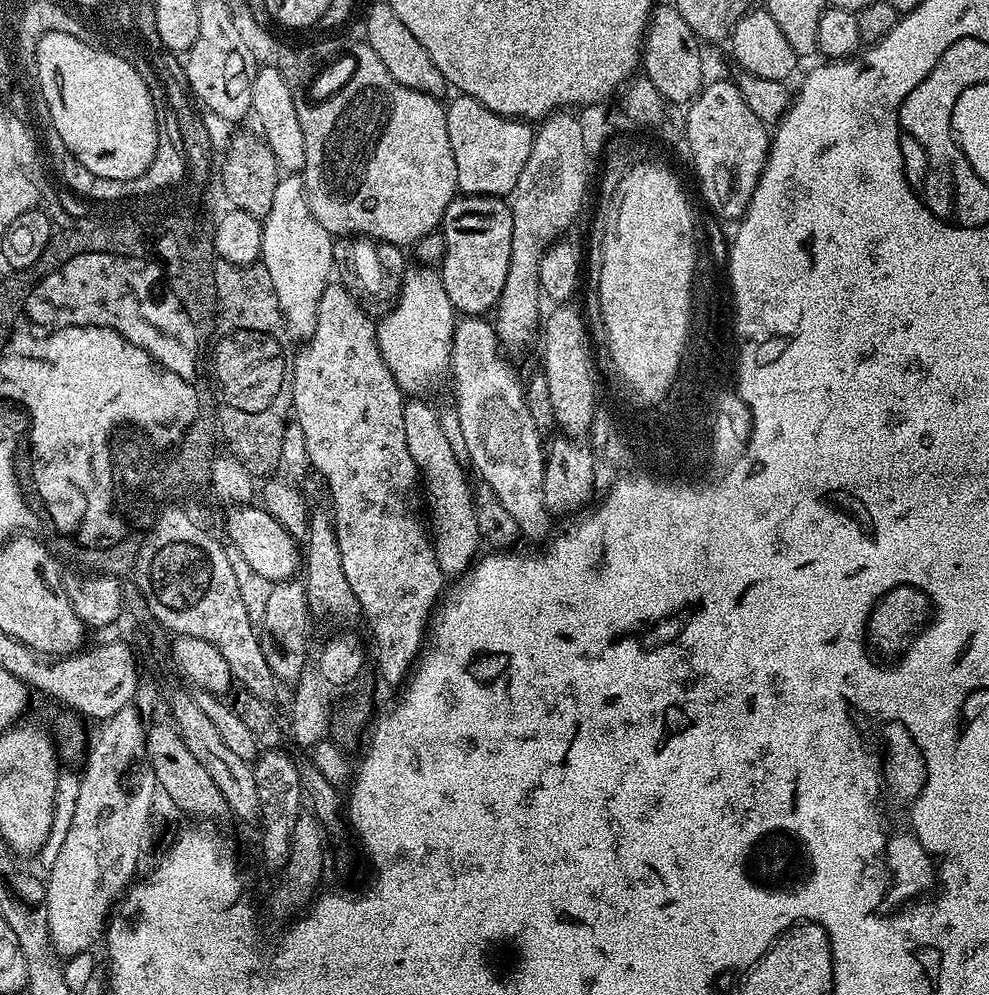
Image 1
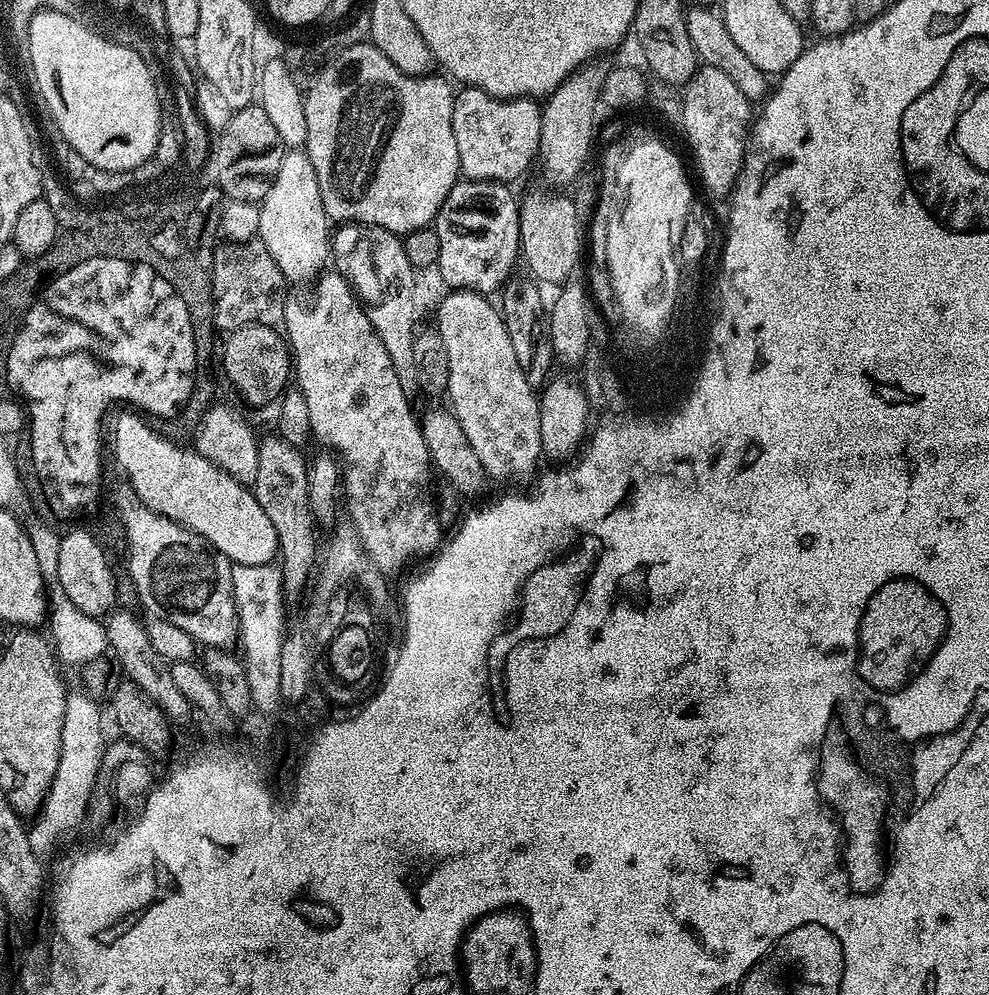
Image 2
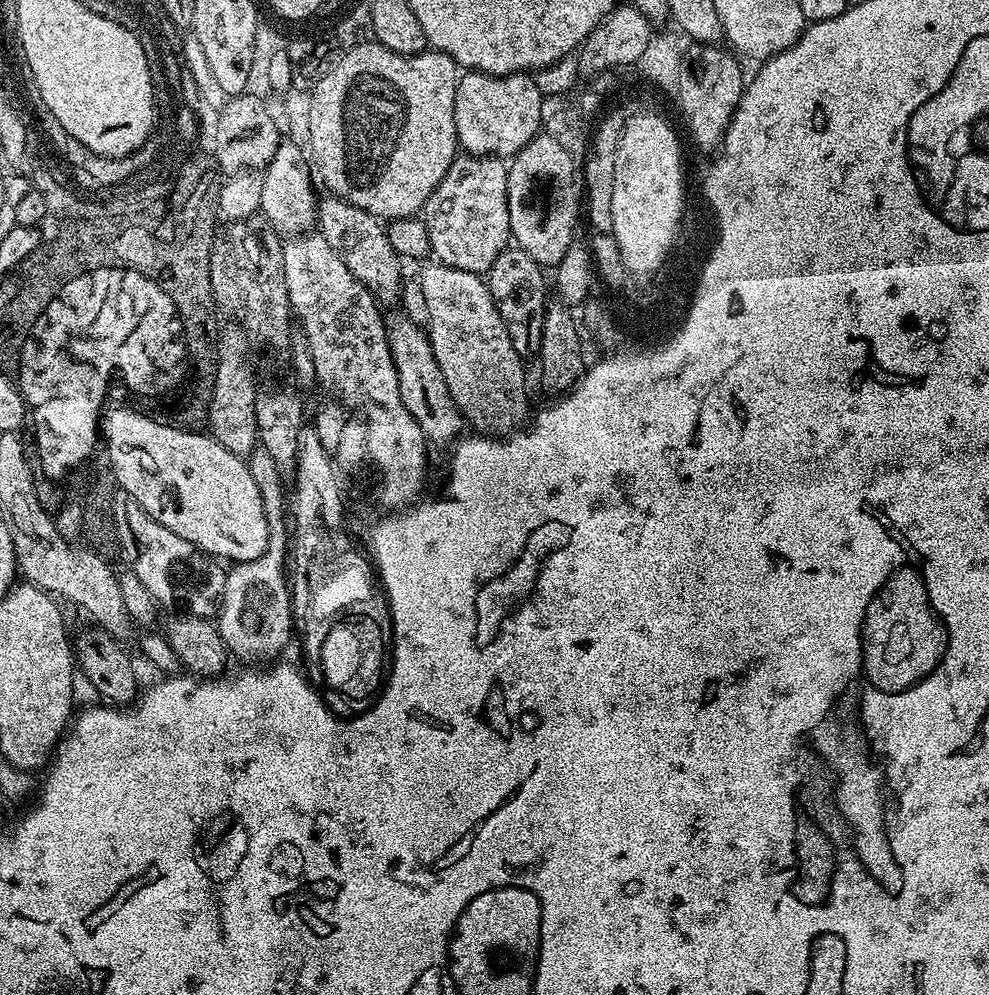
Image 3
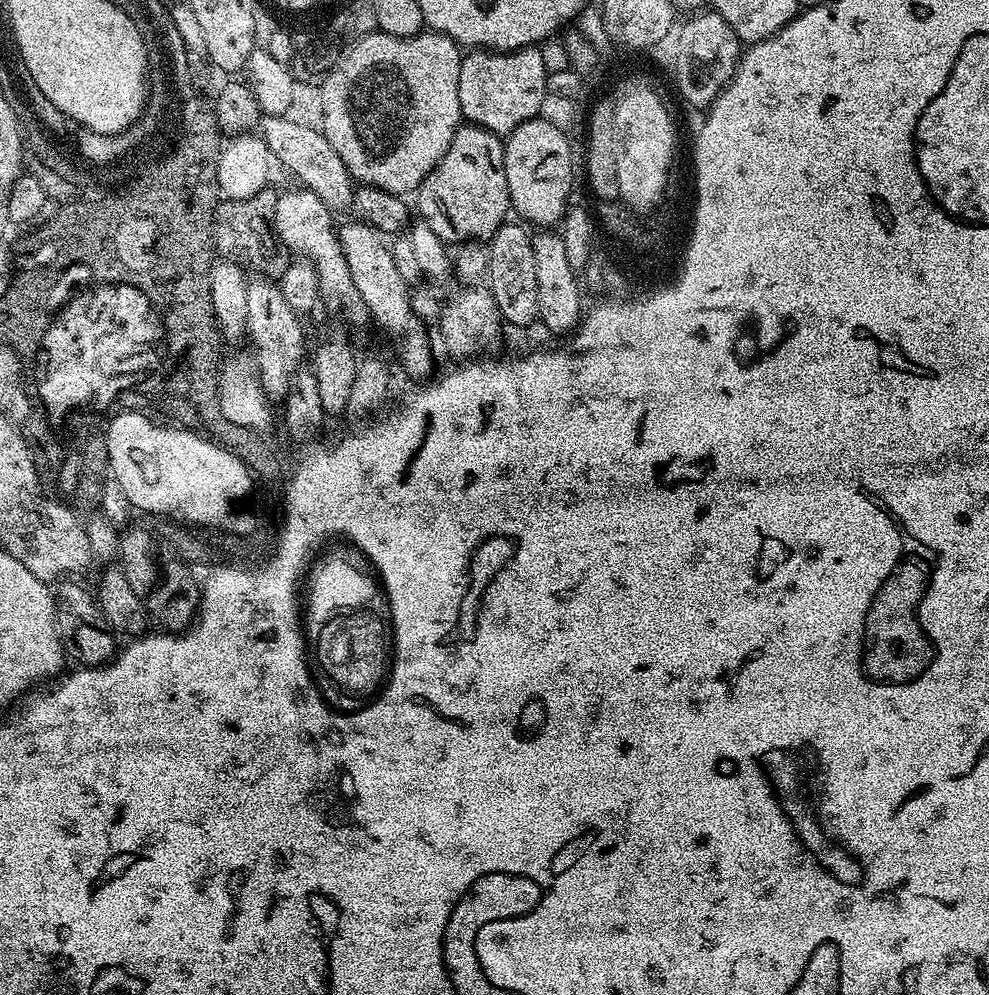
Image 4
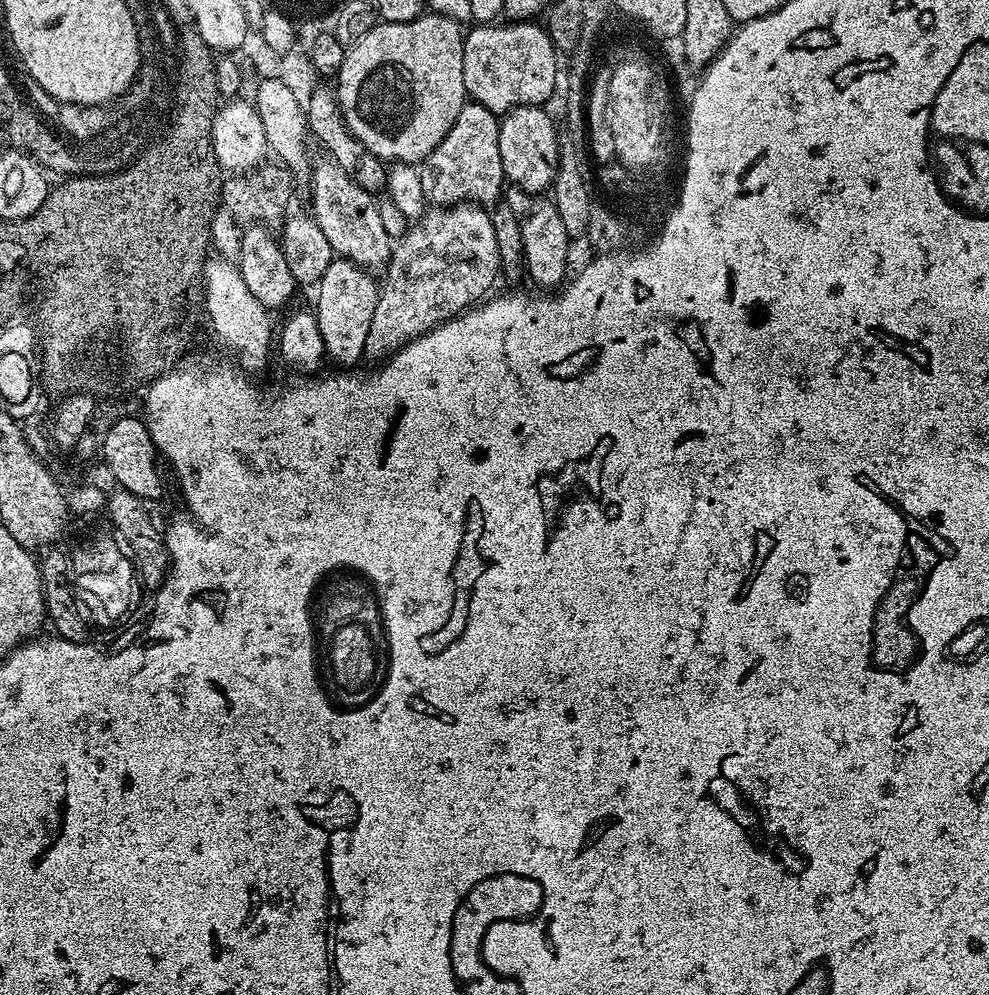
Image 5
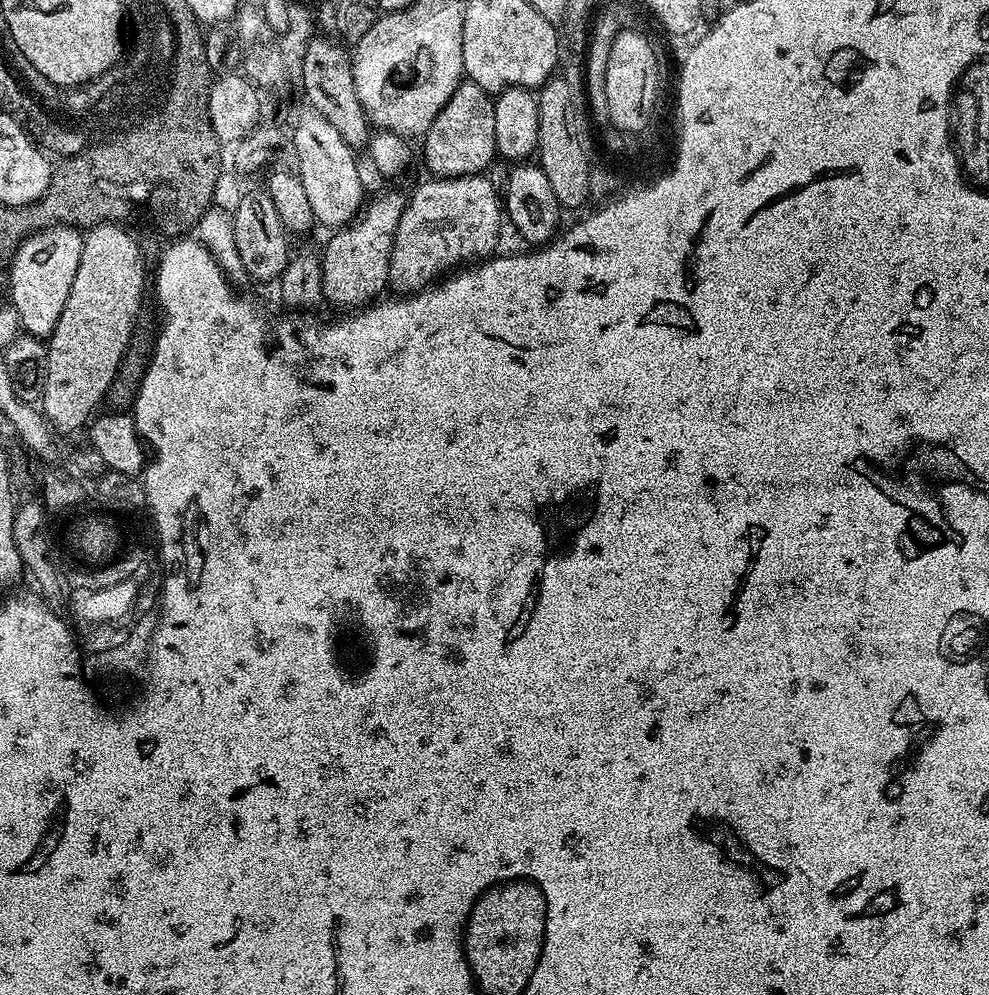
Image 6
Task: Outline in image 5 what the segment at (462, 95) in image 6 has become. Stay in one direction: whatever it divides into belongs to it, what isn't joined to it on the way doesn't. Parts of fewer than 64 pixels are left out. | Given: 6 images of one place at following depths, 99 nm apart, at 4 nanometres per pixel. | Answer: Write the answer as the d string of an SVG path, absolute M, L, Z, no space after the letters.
M475 102L464 103L446 138L442 138L442 142L438 142L438 146L434 146L431 154L419 165L422 194L429 205L492 206L501 199L506 177L502 170L502 154L498 152L499 126L497 113Z

